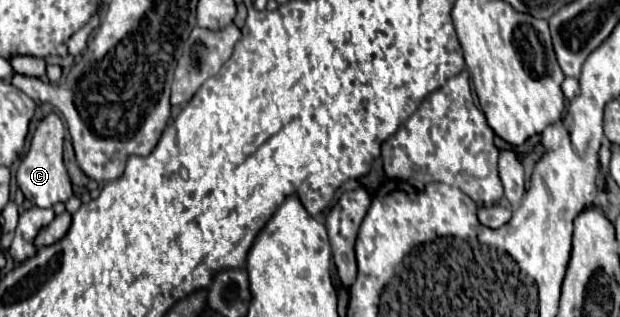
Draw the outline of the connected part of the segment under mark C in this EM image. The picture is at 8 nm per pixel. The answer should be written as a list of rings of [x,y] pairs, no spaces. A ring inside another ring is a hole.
[[[49,112],[43,120],[37,122],[35,134],[31,138],[29,150],[19,162],[17,174],[19,174],[19,188],[25,194],[25,198],[41,208],[49,208],[55,202],[67,202],[71,196],[71,180],[67,176],[65,164],[63,164],[63,136],[65,136],[65,126],[59,120],[57,114]]]

